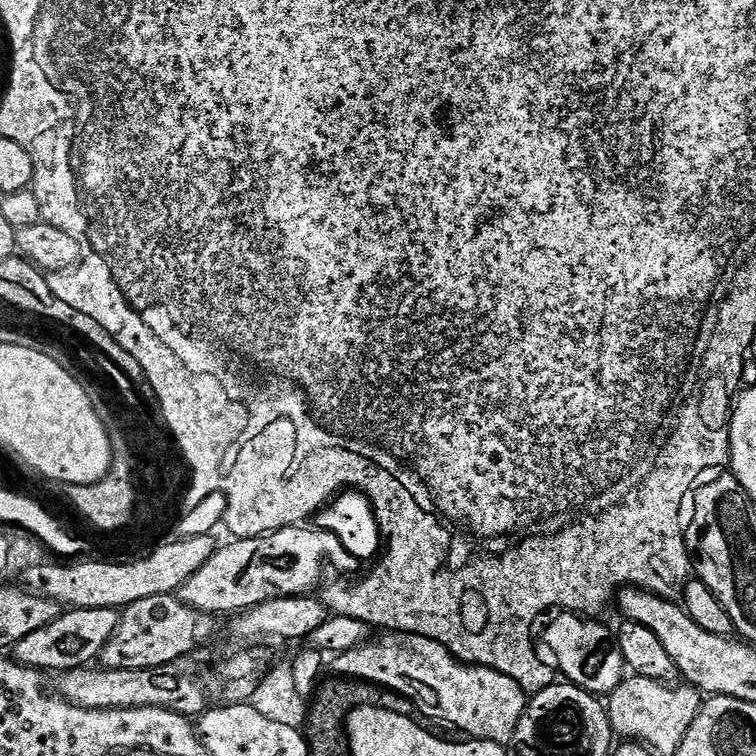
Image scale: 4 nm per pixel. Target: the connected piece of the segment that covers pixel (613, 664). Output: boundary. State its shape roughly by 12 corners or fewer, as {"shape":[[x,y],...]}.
{"shape":[[560,614],[544,640],[563,679],[610,694],[626,678],[599,619]]}

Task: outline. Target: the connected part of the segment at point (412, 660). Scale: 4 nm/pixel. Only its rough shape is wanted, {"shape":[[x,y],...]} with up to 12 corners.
{"shape":[[413,632],[332,672],[400,692],[420,716],[511,745],[529,693]]}

